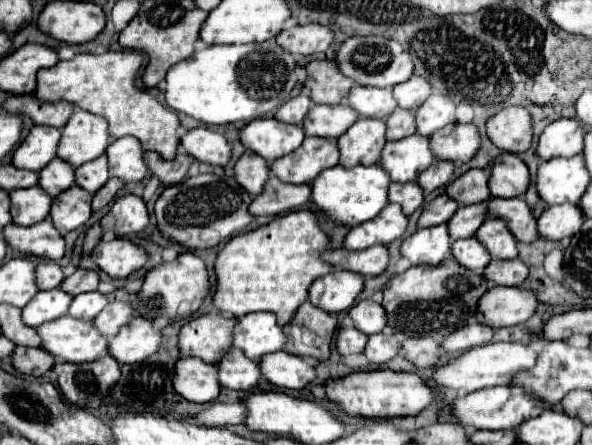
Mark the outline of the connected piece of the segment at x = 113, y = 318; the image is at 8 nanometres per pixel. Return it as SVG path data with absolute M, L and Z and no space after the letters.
M114 301L94 319L94 325L98 325L98 331L106 333L106 337L114 337L122 325L126 325L132 311L134 309L128 301Z

